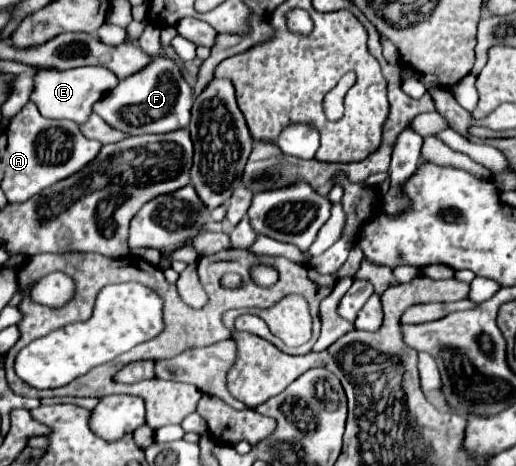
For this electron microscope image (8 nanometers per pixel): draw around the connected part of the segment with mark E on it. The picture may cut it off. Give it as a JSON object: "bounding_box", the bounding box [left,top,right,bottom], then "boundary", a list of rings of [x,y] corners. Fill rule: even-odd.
{"bounding_box":[31,67,117,123],"boundary":[[[77,67],[67,71],[39,71],[33,77],[31,101],[39,107],[39,113],[47,119],[69,119],[75,123],[85,121],[91,115],[91,105],[99,101],[113,85],[117,85],[115,73],[105,67]]]}

